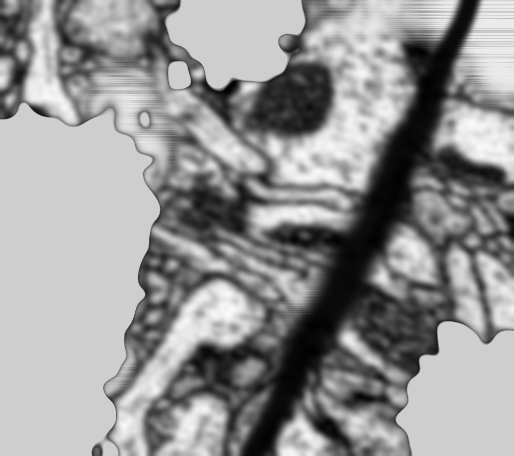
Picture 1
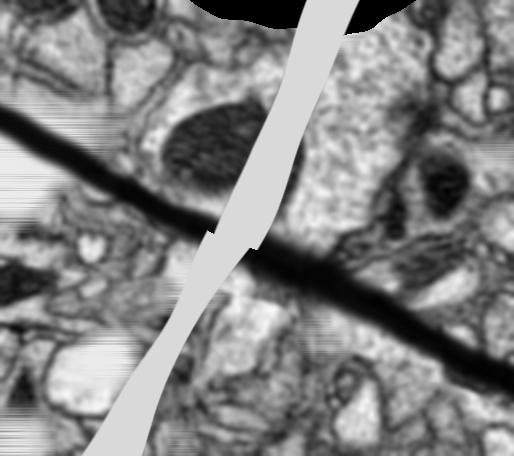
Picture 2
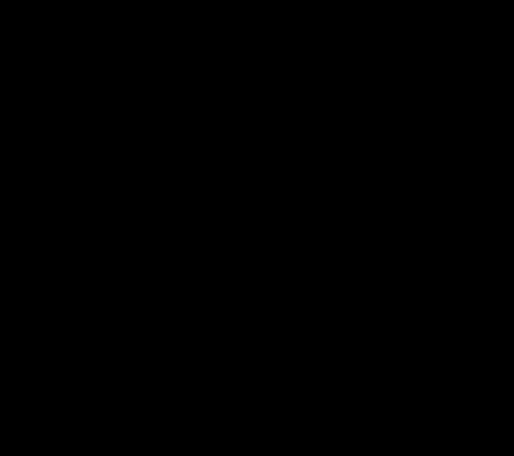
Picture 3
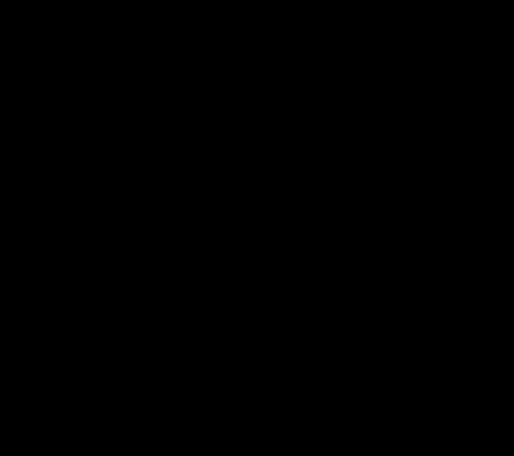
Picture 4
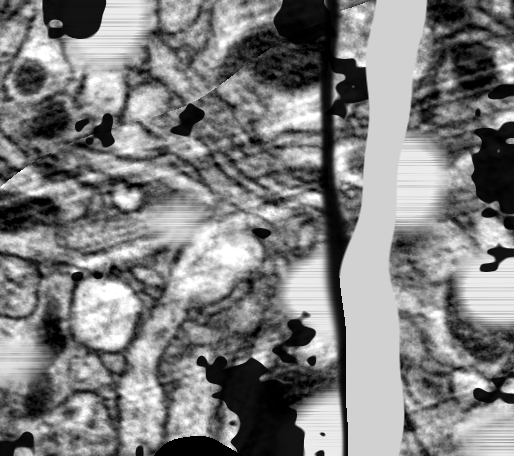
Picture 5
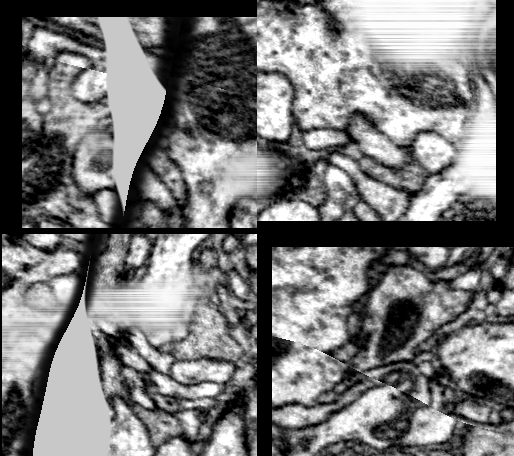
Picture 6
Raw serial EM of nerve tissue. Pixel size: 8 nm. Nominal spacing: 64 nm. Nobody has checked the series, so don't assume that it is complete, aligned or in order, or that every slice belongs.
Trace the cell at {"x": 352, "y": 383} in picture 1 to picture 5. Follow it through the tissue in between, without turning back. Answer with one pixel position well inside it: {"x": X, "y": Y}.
{"x": 426, "y": 387}

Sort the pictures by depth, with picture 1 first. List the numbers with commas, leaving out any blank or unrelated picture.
1, 5, 2, 6

